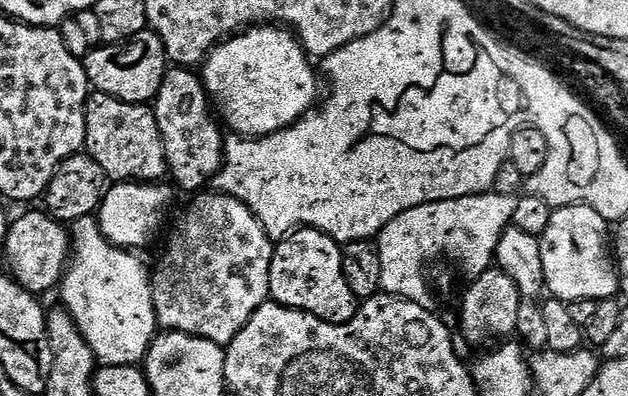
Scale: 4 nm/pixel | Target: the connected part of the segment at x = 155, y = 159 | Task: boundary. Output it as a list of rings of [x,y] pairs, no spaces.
[[[92,92],[87,98],[85,131],[85,151],[97,163],[101,163],[101,171],[105,171],[112,182],[159,183],[168,176],[165,147],[154,108],[150,104],[134,105],[104,93]]]

